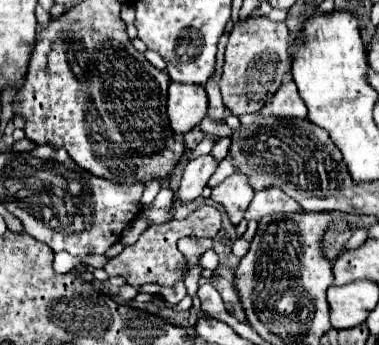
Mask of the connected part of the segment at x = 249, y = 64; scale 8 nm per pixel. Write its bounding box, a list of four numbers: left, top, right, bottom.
[220,17,290,117]

